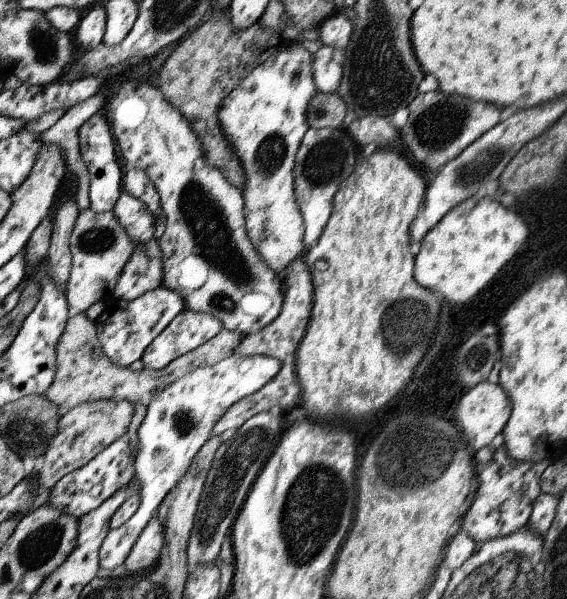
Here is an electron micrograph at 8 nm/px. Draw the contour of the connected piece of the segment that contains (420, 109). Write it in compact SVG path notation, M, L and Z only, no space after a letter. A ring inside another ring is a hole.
M439 90L429 94L418 93L407 106L407 110L409 110L408 119L399 130L399 134L409 148L413 160L436 173L501 120L501 108L497 108L495 104L475 102L471 98L457 94L449 96L447 104L447 96Z

